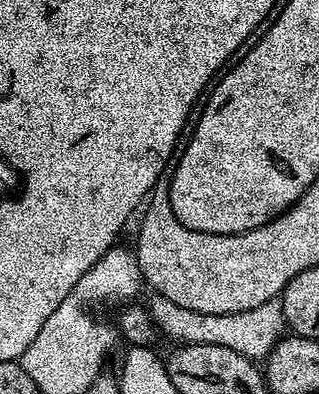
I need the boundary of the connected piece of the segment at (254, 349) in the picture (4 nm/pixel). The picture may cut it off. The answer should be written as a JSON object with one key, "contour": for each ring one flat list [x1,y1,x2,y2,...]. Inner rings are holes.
{"contour":[[152,295,150,299,149,311,162,335,164,332,169,339,183,344,225,346,254,362,267,357,288,331,283,302,279,298,261,302,261,306,253,306,253,310,241,310,241,314,197,314,197,310,185,310,185,306,177,306,177,302,169,302,164,296]]}

